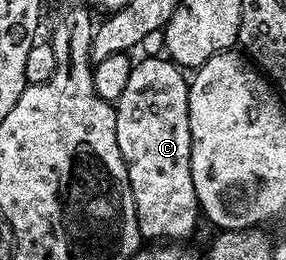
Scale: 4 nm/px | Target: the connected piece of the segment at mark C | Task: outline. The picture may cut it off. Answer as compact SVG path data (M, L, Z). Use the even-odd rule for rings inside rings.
M161 57L161 59L144 59L137 62L130 73L130 81L126 81L126 89L122 89L122 97L115 101L116 108L116 132L118 133L118 149L122 161L126 165L128 174L128 188L132 190L134 205L136 206L136 228L140 231L141 240L144 241L184 241L196 231L196 222L201 222L202 212L200 202L194 189L194 177L192 176L192 134L190 133L190 113L188 112L188 85L189 80L184 79L185 72L177 67L171 59Z

